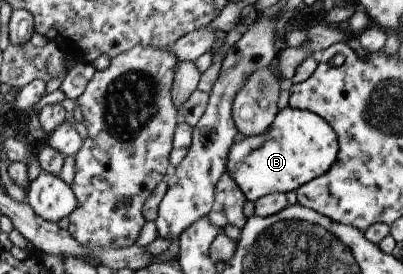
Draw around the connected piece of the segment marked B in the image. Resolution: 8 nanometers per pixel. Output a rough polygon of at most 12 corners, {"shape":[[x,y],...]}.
{"shape":[[281,109],[240,138],[227,174],[246,200],[325,174],[339,143],[311,111]]}

